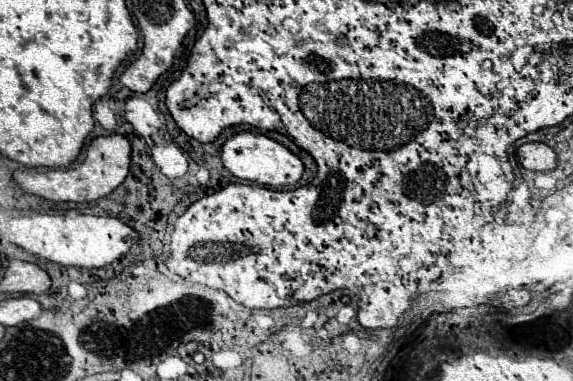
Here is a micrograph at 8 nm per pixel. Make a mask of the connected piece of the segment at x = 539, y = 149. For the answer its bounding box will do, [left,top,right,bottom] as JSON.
[516,143,556,171]

